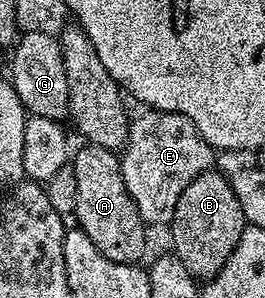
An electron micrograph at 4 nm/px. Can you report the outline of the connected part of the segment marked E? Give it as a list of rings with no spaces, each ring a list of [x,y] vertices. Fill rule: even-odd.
[[[150,109],[143,112],[130,122],[128,143],[120,156],[123,183],[146,226],[164,226],[173,218],[175,203],[187,183],[212,168],[217,153],[185,115]]]

